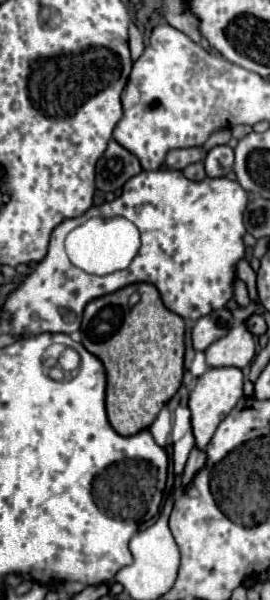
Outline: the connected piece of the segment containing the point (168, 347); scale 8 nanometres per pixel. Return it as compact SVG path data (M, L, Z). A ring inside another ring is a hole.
M130 284L112 294L100 296L86 304L84 318L82 318L82 344L88 352L98 356L104 362L108 374L108 388L106 388L106 410L112 428L122 436L132 436L142 428L148 428L154 418L158 416L160 408L178 392L182 382L182 362L184 362L184 320L170 312L162 300L158 290L152 284ZM138 292L140 300L130 306L130 296Z

